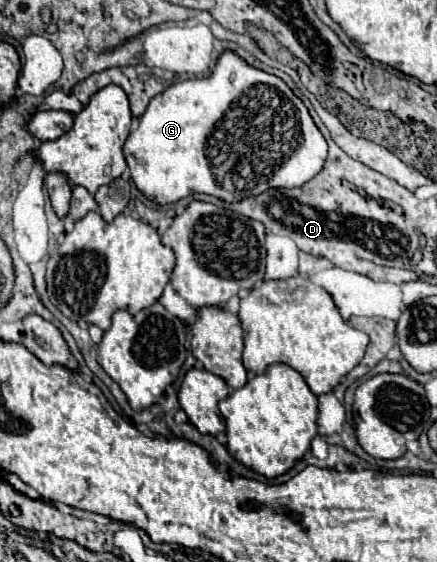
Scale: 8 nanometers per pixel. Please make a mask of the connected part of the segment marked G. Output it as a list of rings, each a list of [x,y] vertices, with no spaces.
[[[225,50],[217,64],[215,64],[215,70],[209,78],[195,78],[195,80],[183,80],[183,82],[177,82],[173,86],[169,86],[165,92],[157,94],[147,110],[141,114],[139,118],[139,126],[137,130],[133,130],[123,146],[123,154],[125,154],[125,160],[127,160],[127,166],[131,170],[131,180],[135,182],[135,186],[139,188],[139,192],[149,198],[151,202],[157,202],[157,204],[171,204],[171,202],[177,202],[189,194],[211,194],[215,198],[221,198],[223,202],[239,202],[247,196],[255,196],[255,194],[261,194],[269,188],[295,188],[295,186],[303,186],[305,182],[309,182],[315,174],[319,174],[319,170],[323,168],[325,164],[325,158],[327,158],[327,142],[323,140],[321,132],[317,130],[317,126],[313,124],[307,108],[303,106],[303,102],[285,86],[285,82],[273,74],[267,74],[263,70],[257,70],[249,64],[245,64],[235,52],[231,50]]]

